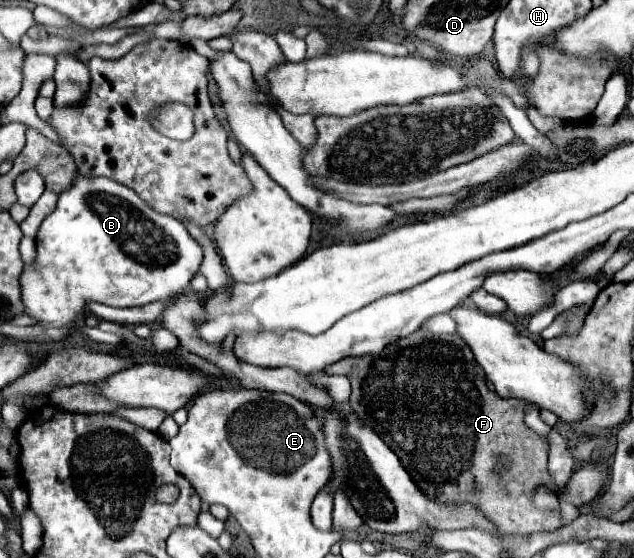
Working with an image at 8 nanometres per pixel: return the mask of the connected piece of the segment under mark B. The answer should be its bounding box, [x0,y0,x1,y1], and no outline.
[22,175,204,327]

